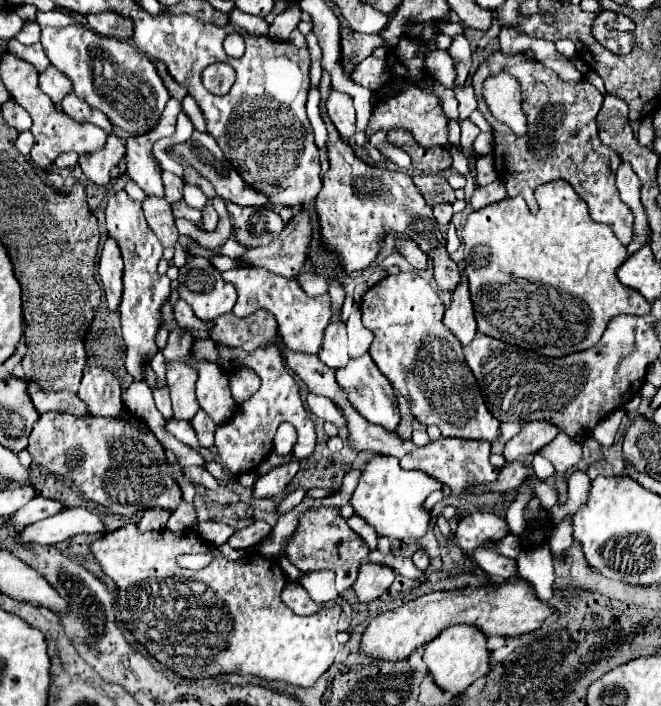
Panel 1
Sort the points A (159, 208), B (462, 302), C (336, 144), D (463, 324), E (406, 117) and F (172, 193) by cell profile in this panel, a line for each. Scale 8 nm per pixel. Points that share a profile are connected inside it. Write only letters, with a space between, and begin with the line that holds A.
A
B D
C
E
F

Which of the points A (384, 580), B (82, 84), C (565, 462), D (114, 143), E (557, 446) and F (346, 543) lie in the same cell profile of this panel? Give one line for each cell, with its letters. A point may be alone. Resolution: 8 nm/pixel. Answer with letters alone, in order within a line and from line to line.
A
B
C E
D
F

